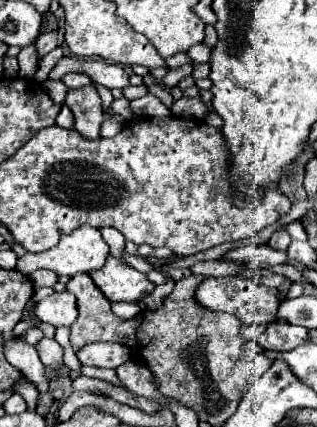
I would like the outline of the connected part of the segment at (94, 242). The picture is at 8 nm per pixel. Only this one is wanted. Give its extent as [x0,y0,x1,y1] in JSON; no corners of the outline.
[16,226,108,276]

